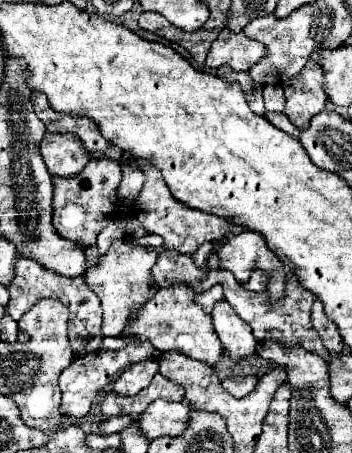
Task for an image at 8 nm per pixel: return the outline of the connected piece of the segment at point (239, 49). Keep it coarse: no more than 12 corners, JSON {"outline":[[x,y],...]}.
{"outline":[[218,34],[206,66],[228,64],[246,72],[262,56],[260,42],[234,34]]}

